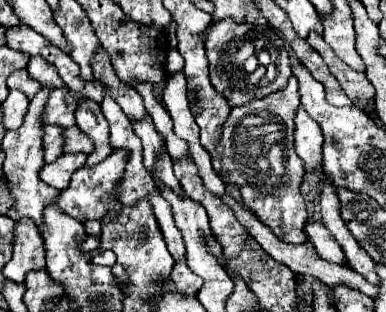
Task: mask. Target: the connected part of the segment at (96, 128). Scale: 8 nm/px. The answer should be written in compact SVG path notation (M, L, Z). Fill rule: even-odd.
M84 101L76 109L76 125L94 141L96 149L92 155L88 155L88 165L94 165L98 161L104 161L112 147L108 143L108 121L102 117L100 105L94 101Z

